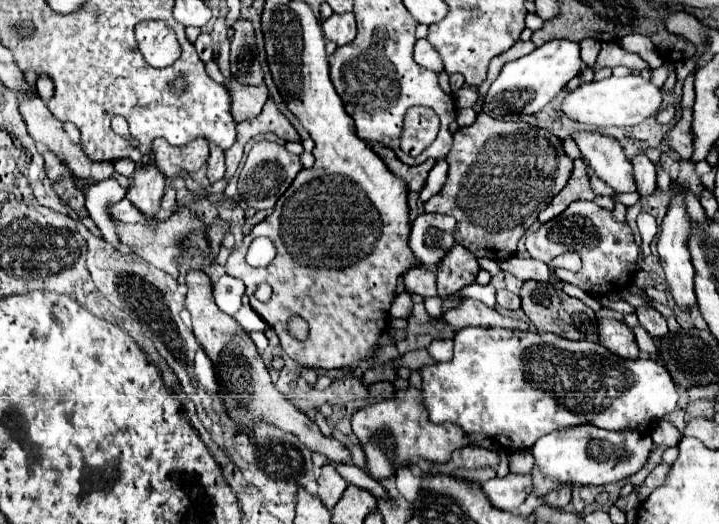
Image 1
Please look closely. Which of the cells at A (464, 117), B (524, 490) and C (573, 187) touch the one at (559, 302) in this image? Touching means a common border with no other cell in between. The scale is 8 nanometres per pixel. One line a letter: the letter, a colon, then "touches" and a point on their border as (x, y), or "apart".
A: apart
B: apart
C: apart

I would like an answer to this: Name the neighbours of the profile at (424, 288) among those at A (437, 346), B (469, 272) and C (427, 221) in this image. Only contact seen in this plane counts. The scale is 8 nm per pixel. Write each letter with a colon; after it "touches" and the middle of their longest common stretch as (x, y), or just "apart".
A: apart
B: touches (436, 280)
C: touches (426, 266)

